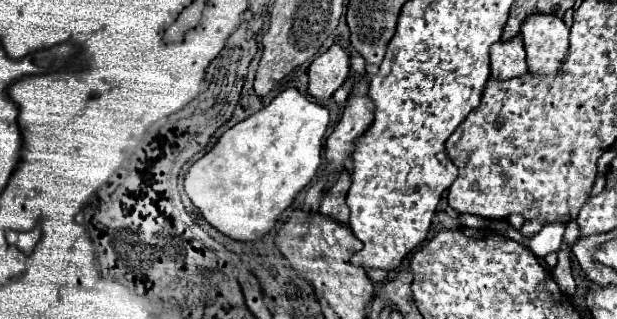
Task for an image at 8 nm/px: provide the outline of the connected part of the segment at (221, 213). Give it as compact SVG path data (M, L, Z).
M296 88L280 92L266 108L228 128L216 146L192 164L186 174L186 194L218 232L238 242L258 242L276 228L282 214L294 204L300 190L312 180L322 160L322 138L328 128L328 110L316 102L310 102Z

